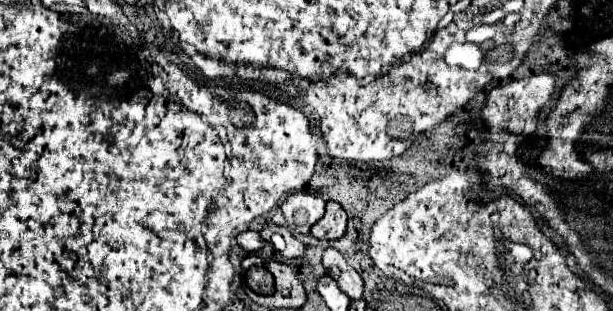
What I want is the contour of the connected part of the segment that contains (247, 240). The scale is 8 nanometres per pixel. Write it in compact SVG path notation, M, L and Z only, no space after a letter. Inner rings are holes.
M250 230L238 234L238 236L236 236L236 242L238 242L238 246L240 246L244 252L248 252L248 254L258 252L258 250L264 246L260 232L250 232Z

